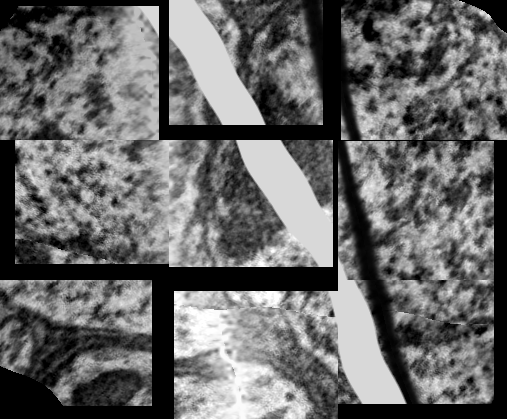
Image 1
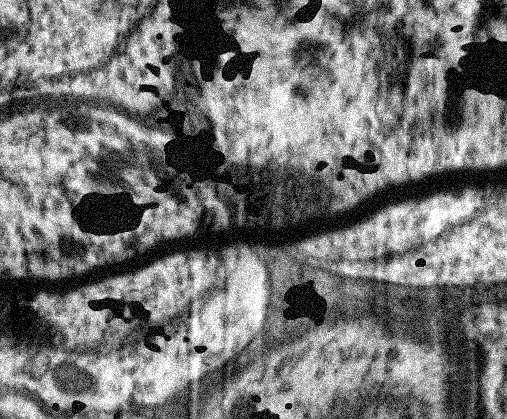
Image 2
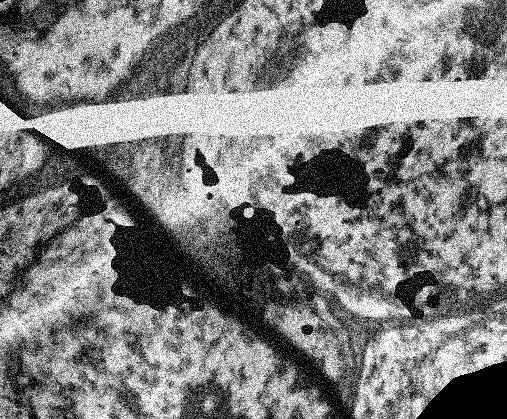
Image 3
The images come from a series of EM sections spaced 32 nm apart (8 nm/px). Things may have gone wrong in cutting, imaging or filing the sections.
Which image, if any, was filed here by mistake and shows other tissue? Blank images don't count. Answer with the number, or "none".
none

